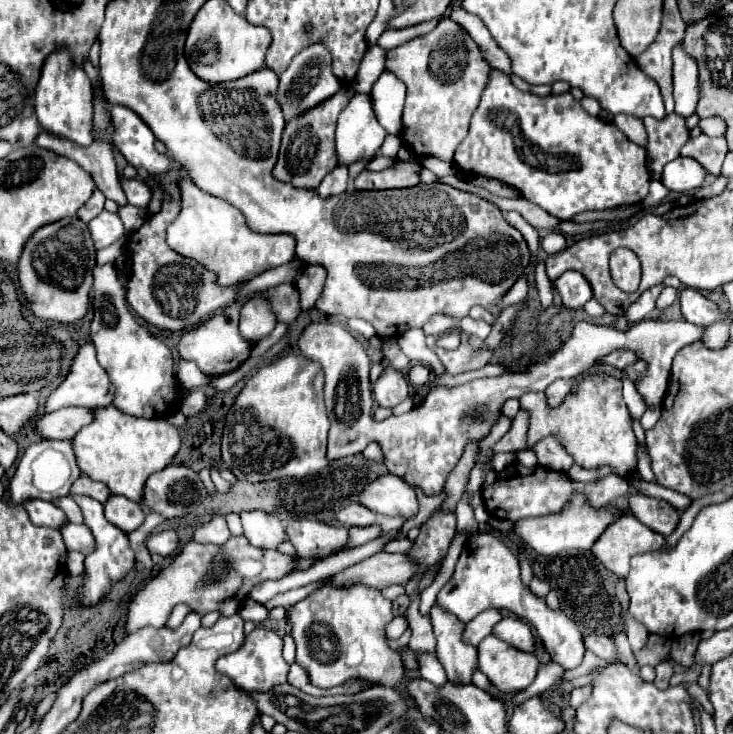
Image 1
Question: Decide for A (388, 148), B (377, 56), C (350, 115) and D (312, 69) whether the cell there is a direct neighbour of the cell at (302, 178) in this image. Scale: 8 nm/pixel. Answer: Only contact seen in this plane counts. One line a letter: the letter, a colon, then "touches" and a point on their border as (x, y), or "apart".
A: apart
B: touches (353, 88)
C: touches (335, 129)
D: touches (315, 107)

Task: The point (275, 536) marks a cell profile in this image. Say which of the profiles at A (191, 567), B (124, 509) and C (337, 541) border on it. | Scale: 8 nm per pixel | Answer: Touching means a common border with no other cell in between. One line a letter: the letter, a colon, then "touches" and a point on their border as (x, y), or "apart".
A: touches (257, 546)
B: apart
C: touches (284, 532)

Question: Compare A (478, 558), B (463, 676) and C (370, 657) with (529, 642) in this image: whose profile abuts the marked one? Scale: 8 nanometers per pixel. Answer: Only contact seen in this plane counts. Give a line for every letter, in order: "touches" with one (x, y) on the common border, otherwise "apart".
A: touches (527, 623)
B: apart
C: apart

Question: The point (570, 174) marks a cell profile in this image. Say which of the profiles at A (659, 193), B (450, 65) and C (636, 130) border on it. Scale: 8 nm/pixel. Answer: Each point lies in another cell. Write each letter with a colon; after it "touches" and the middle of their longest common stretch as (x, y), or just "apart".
A: touches (648, 191)
B: touches (472, 115)
C: touches (627, 135)

